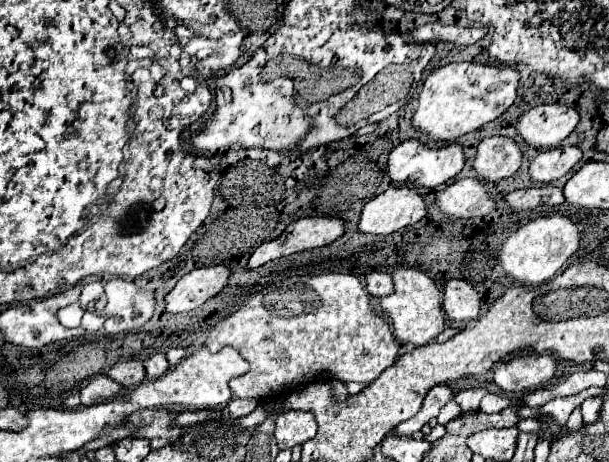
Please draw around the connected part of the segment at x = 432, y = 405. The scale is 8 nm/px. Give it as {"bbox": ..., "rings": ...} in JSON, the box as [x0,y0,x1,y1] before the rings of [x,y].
{"bbox":[393,385,455,435],"rings":[[[437,385],[437,387],[433,387],[433,389],[427,393],[427,397],[425,397],[425,401],[423,401],[423,405],[421,405],[421,409],[419,409],[419,413],[417,413],[415,417],[411,417],[409,421],[403,421],[401,425],[397,425],[393,433],[397,433],[397,435],[413,435],[413,433],[419,431],[425,423],[429,423],[431,419],[435,419],[435,417],[439,415],[441,407],[443,407],[447,401],[451,401],[453,397],[455,397],[455,391],[453,391],[449,385]]]}

